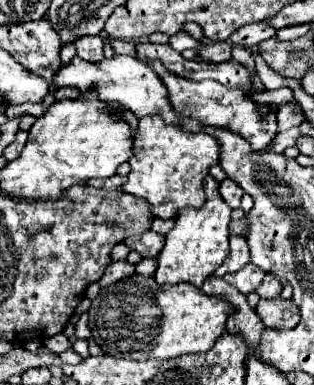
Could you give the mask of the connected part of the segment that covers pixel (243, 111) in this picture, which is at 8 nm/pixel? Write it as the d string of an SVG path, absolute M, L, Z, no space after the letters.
M151 61L151 63L145 63L145 65L151 67L153 71L157 71L159 79L167 87L169 103L171 103L171 107L177 115L197 119L205 127L219 127L219 129L235 131L237 135L247 139L251 149L255 149L255 151L263 151L271 143L271 139L277 135L275 113L267 105L259 105L253 99L249 99L247 93L243 93L239 89L225 87L217 81L201 81L199 83L199 81L191 81L191 79L181 79L179 75L167 71L163 67L163 63L159 63L159 61Z

